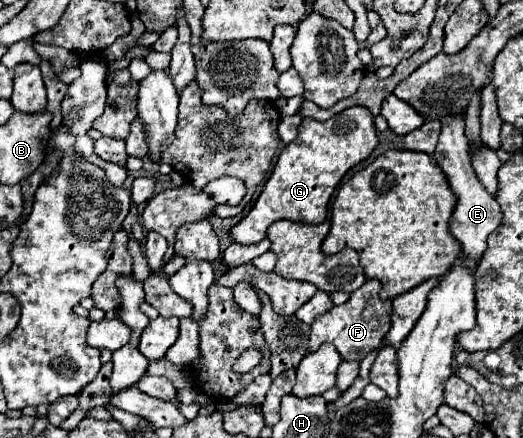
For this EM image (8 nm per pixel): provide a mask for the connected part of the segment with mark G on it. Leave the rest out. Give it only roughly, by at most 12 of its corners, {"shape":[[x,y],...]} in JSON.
{"shape":[[367,107],[303,119],[257,203],[231,233],[319,225],[375,139]]}

